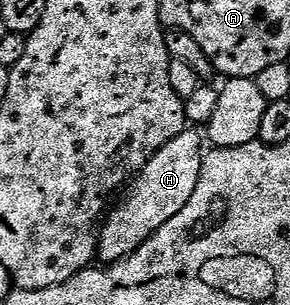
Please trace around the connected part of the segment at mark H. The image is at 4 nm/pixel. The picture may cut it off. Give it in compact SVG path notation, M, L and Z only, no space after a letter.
M185 130L138 171L122 198L110 208L102 224L97 252L100 264L110 265L127 259L146 239L152 239L161 225L185 209L189 197L193 197L193 189L197 189L197 181L201 181L204 147L204 136L198 130Z

